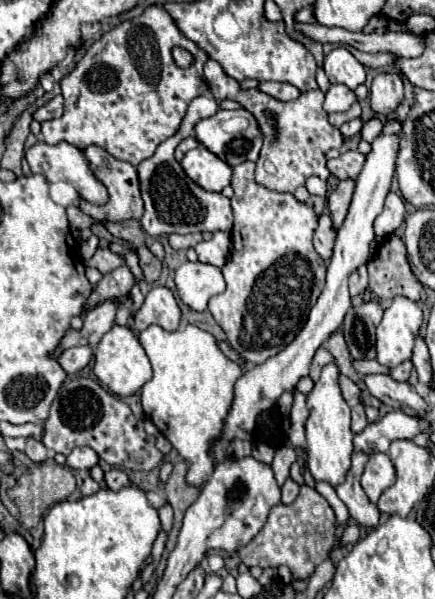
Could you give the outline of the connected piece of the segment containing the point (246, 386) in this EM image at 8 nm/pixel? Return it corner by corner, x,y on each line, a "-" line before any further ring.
390,121
390,123
384,125
382,135
372,141
372,151
366,155
366,165
364,165
362,173
356,177
356,191
354,191
348,215
346,215
342,227
338,229
334,255
332,255
330,265
328,265
326,287
324,287
320,299
316,301
316,305
312,307
308,323
304,325
300,335
284,351
280,351
280,355
274,355
272,359
266,359
264,363
260,363
254,369
246,371
236,381
236,389
234,389
236,397
234,397
232,409
230,409
230,413
226,417
224,435
212,447
212,451
216,455
216,461
224,461
226,459
226,447
228,447
232,437
242,437
242,439
248,437
250,439
248,433
252,433
256,417
262,411
272,409
276,405
276,401
280,399
282,391
292,391
296,387
298,379
308,375
308,367
310,367
312,357
318,351
318,347
326,341
326,337
332,331
342,327
344,315
352,307
350,295
348,295
348,277
360,265
368,263
370,243
374,241
374,227
372,227
372,223
380,215
380,211
384,207
384,199
386,199
386,195
390,191
390,181
394,177
394,163
396,163
396,147
398,147
398,141
400,141
400,137
398,137
400,129
402,129
402,125
398,121

